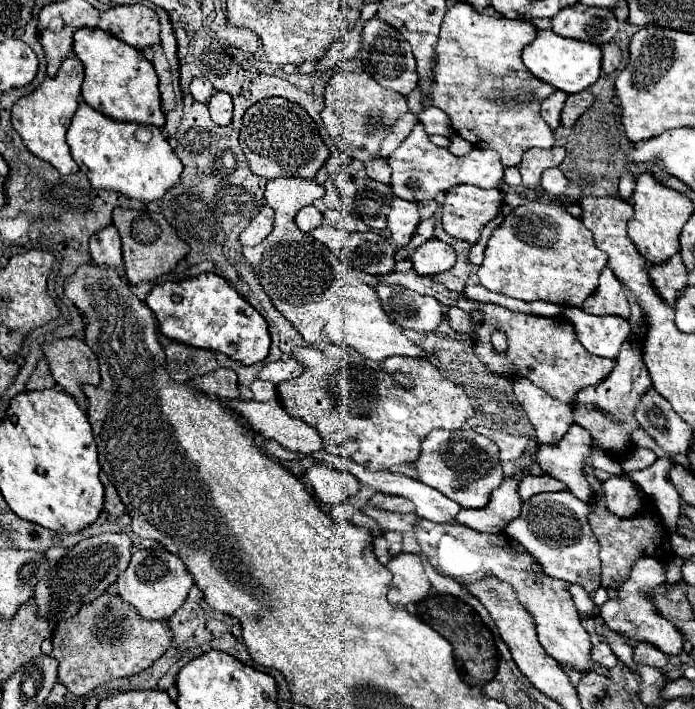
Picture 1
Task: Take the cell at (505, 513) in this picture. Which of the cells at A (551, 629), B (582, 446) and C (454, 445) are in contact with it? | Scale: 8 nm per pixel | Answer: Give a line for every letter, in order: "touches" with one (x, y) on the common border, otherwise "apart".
A: touches (478, 531)
B: apart
C: touches (488, 499)

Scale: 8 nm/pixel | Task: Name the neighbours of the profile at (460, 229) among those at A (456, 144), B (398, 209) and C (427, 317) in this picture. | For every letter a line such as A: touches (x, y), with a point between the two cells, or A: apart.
A: apart
B: apart
C: apart

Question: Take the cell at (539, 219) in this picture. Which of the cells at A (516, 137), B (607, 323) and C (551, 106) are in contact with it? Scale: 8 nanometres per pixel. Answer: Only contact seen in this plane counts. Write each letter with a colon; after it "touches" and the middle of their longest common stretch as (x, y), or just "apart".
A: apart
B: touches (572, 306)
C: apart

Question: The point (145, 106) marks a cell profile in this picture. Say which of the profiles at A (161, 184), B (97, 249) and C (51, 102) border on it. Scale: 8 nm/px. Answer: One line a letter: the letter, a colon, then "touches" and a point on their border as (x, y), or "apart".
A: touches (116, 119)
B: apart
C: touches (83, 73)

